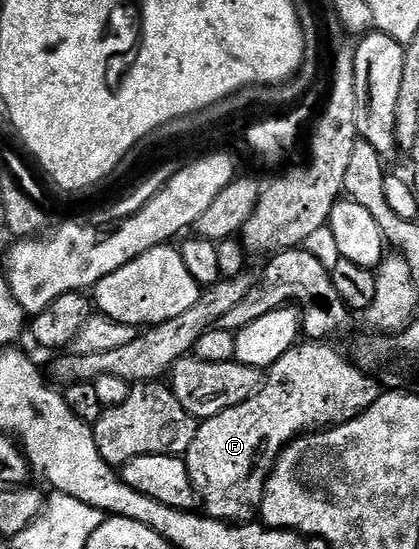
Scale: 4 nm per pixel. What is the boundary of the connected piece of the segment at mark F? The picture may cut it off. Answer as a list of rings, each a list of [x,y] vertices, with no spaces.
[[[308,340],[286,350],[267,369],[260,388],[249,400],[222,410],[197,427],[186,463],[203,515],[225,522],[251,521],[264,497],[268,475],[287,445],[297,436],[358,418],[381,394],[377,377],[357,368],[332,342]]]

